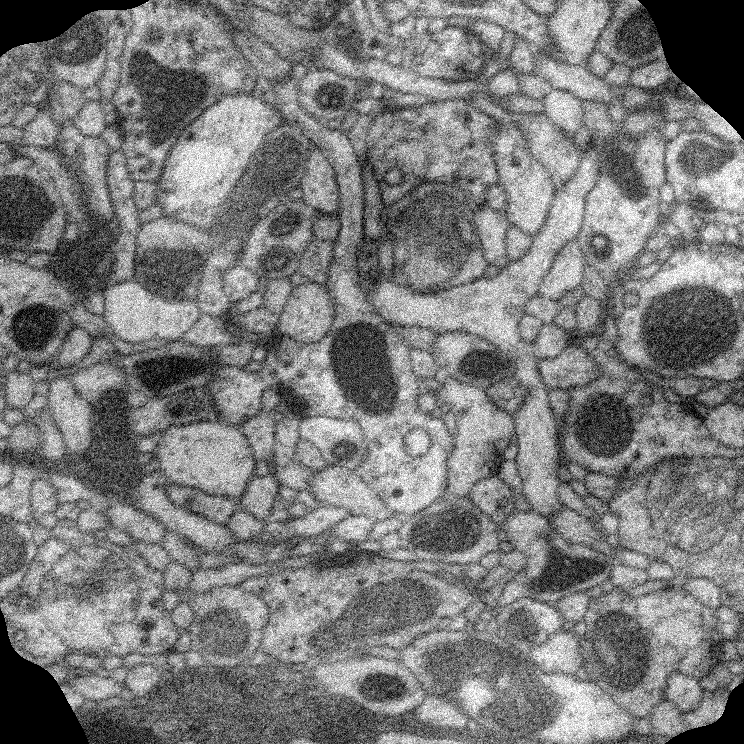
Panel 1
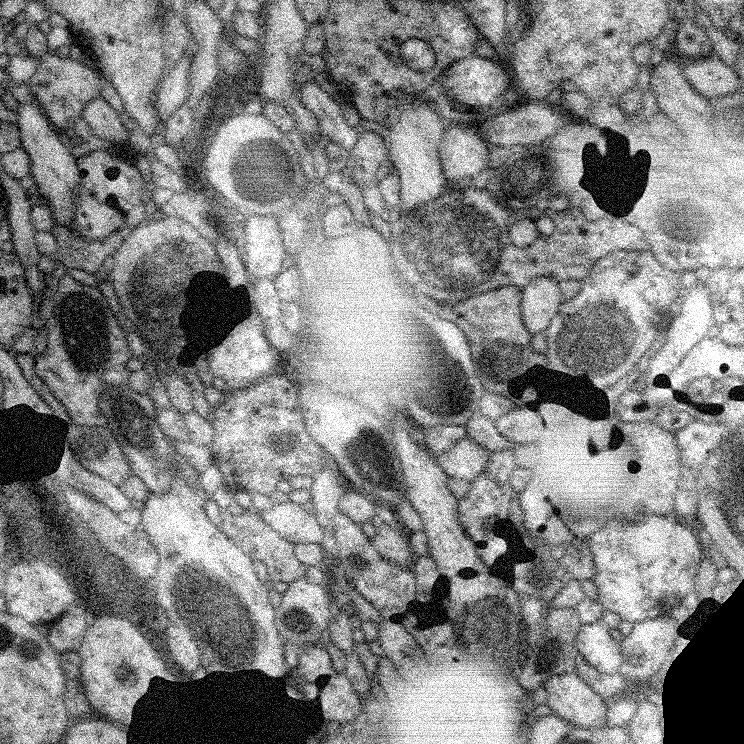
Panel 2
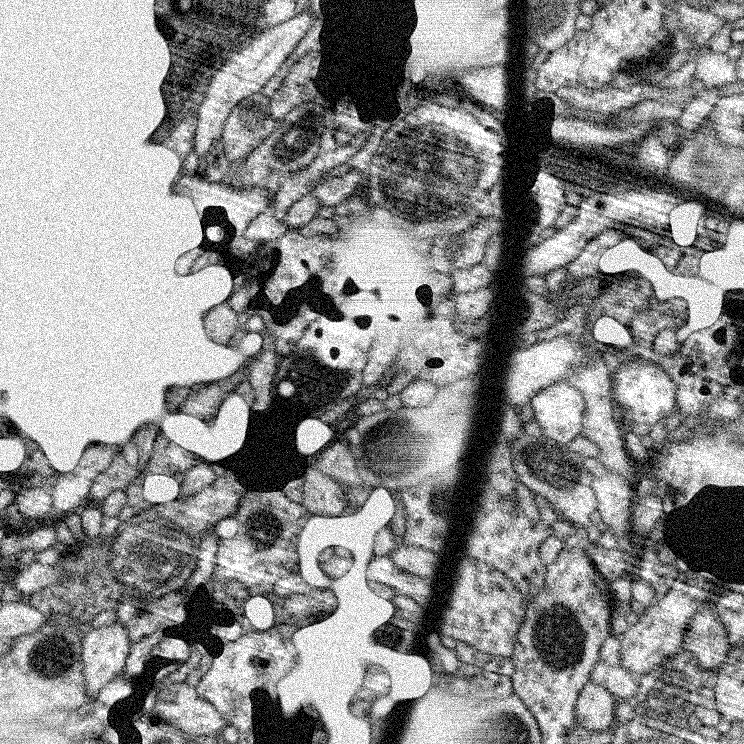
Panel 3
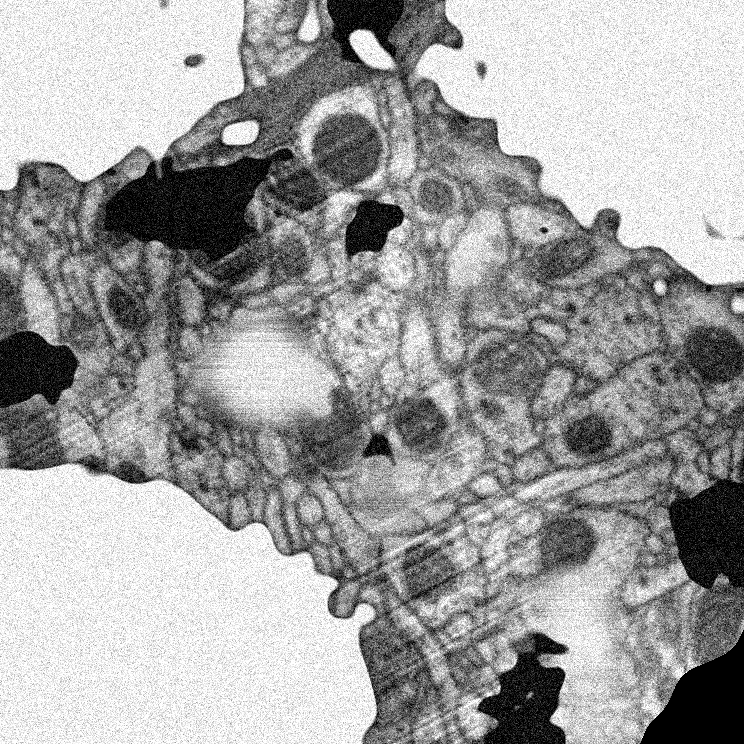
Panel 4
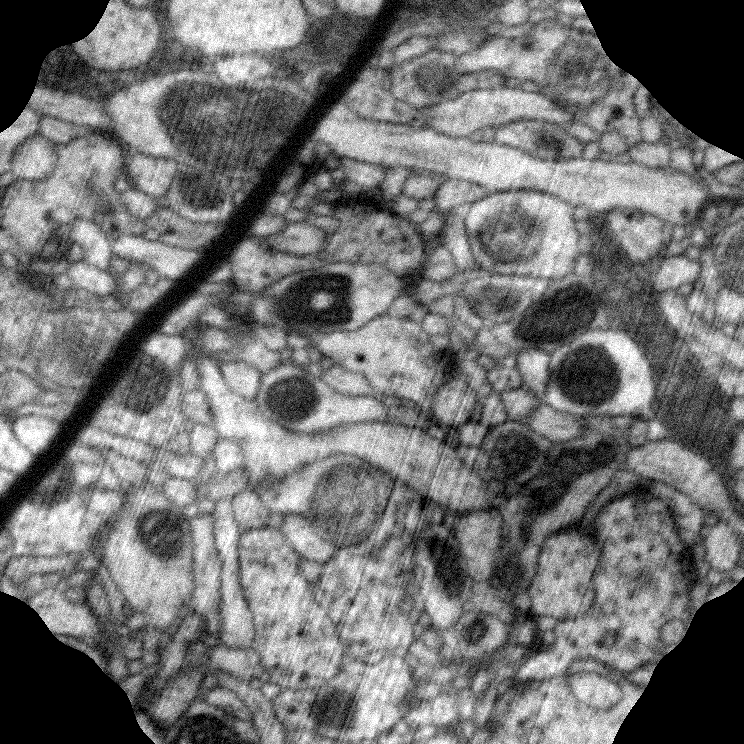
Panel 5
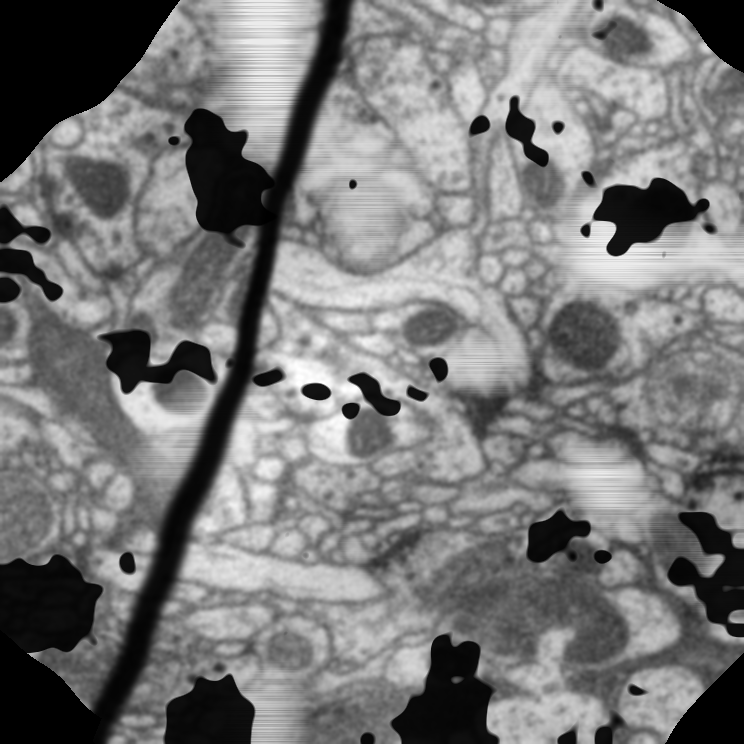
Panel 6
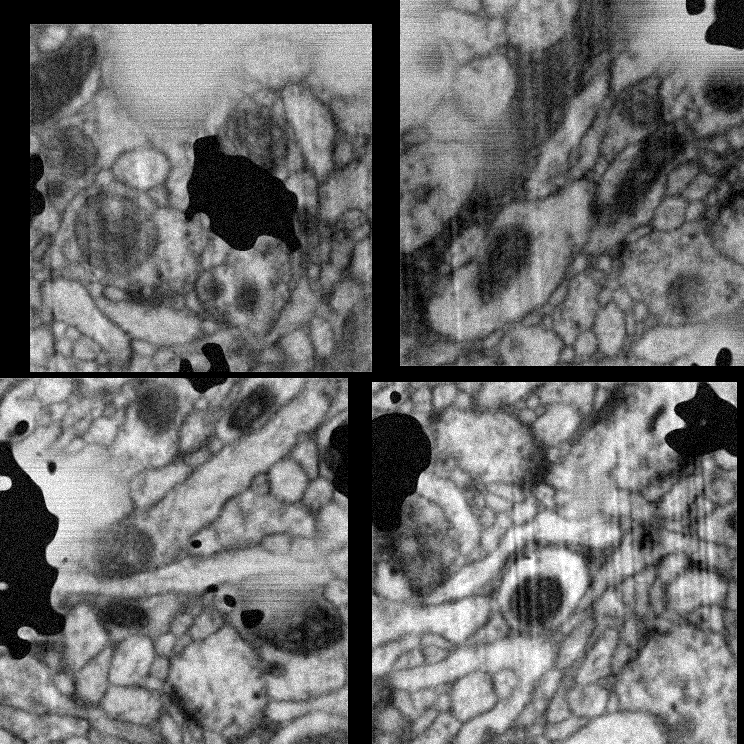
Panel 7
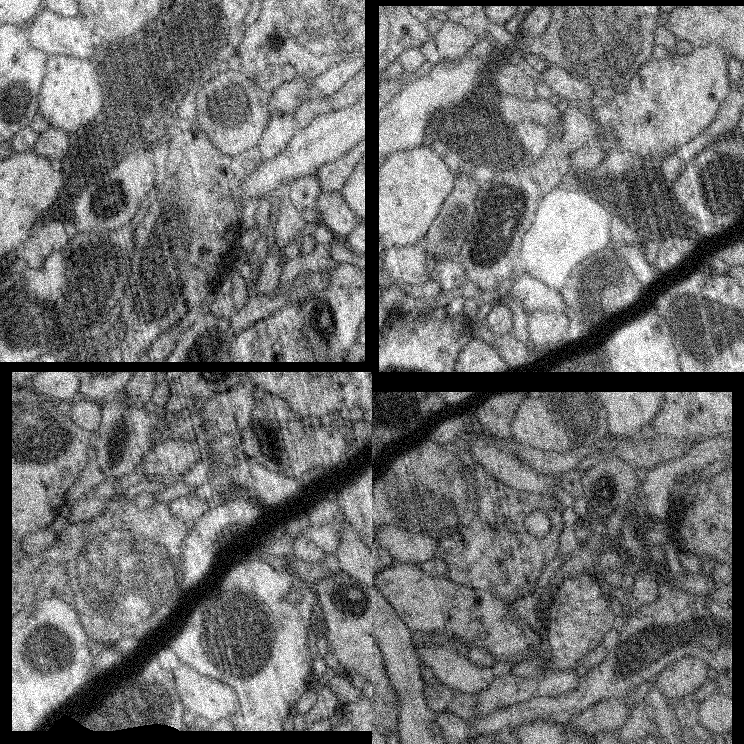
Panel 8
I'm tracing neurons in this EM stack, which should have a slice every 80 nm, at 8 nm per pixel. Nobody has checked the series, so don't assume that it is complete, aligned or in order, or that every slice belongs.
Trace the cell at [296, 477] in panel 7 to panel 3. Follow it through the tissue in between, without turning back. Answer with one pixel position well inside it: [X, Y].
[324, 497]

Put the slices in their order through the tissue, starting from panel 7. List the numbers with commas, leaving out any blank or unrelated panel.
7, 2, 3, 4, 5, 6, 8, 1

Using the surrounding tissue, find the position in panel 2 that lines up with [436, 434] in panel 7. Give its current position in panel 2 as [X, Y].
[77, 231]

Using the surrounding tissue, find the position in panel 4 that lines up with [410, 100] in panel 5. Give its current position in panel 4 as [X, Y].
[108, 354]

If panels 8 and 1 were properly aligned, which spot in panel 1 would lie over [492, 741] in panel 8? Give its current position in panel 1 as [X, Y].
[604, 59]

